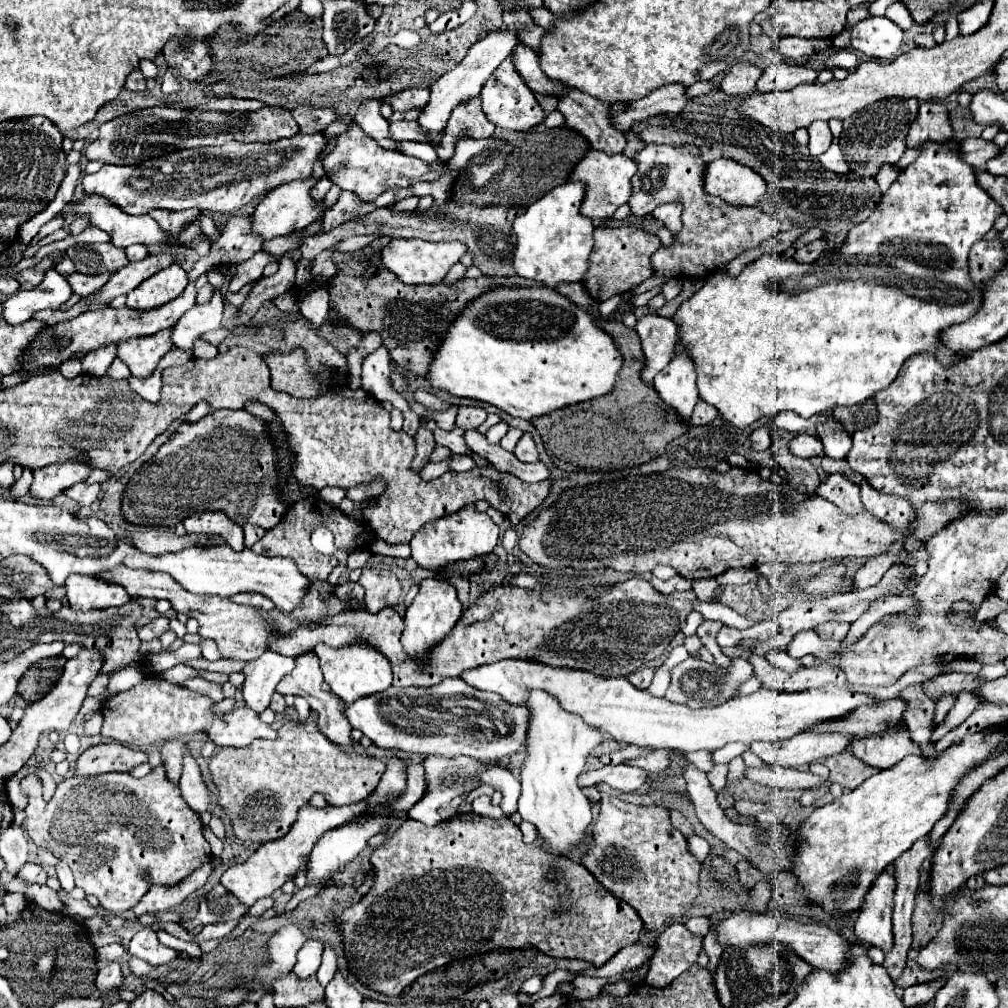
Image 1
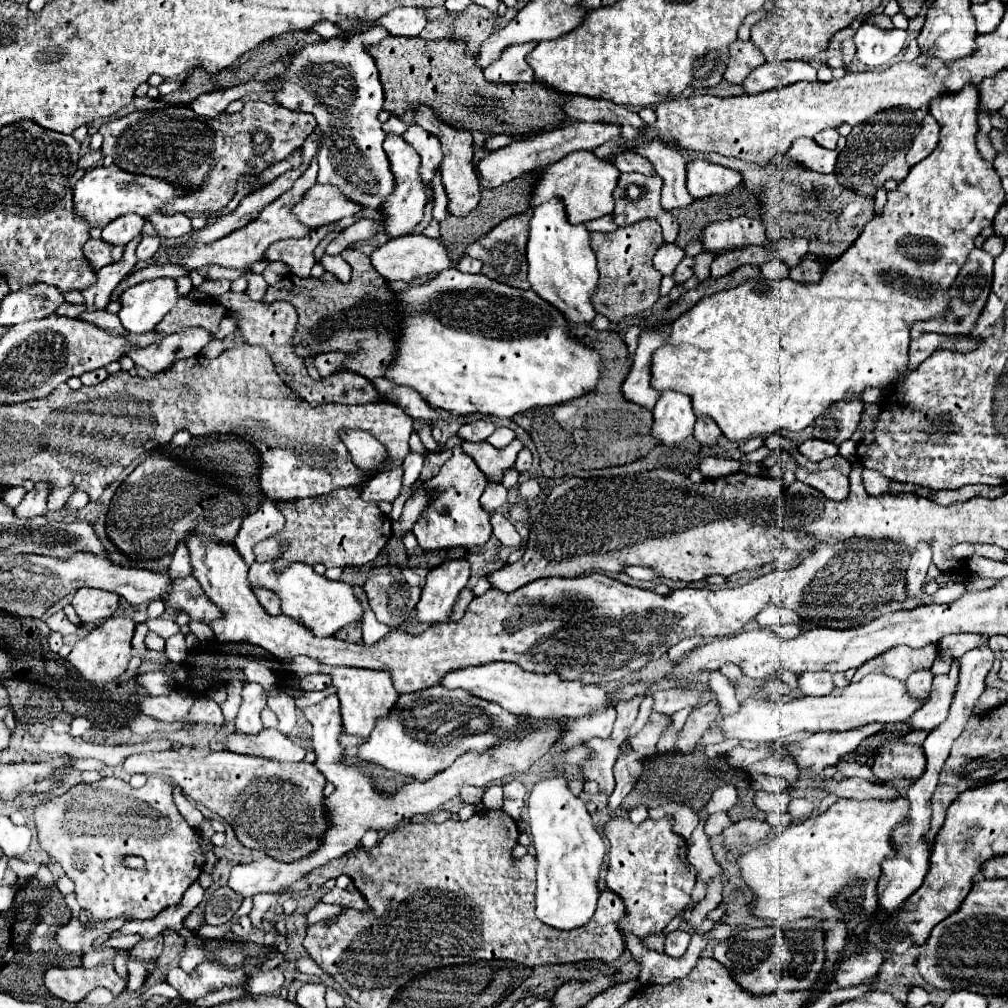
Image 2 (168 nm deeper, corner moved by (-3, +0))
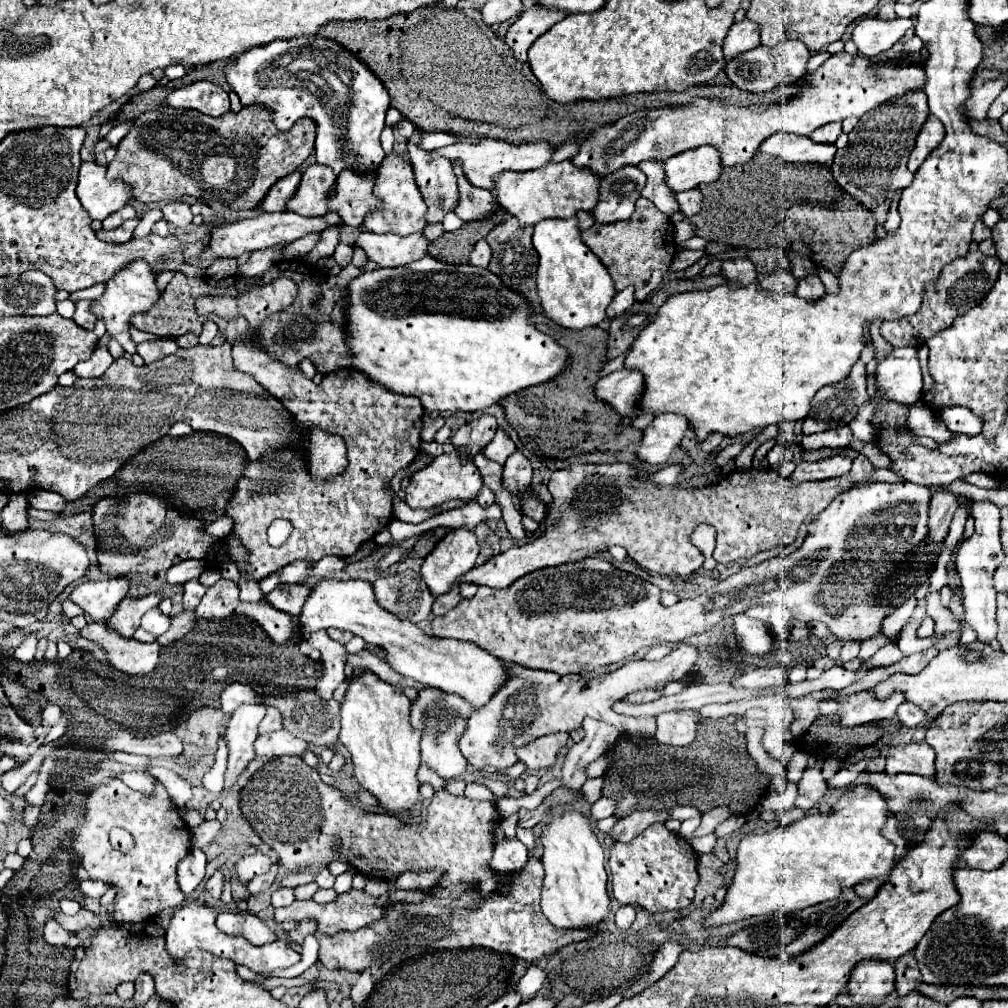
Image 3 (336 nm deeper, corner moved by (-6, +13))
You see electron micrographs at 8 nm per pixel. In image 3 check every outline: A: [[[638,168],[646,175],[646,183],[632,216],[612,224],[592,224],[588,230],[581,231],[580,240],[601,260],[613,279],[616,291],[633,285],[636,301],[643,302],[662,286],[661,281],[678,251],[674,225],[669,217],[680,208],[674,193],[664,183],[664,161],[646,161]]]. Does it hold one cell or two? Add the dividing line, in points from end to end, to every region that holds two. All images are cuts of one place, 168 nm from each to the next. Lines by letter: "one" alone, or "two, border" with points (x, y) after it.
A: two, border (641, 197), (646, 197), (668, 217)

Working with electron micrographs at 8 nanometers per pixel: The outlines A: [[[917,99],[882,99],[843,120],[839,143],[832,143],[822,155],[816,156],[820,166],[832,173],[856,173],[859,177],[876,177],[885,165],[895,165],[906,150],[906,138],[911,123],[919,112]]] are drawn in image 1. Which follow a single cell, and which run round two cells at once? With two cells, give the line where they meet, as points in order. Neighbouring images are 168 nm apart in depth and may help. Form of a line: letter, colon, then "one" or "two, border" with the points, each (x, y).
A: two, border (839, 144), (842, 157), (850, 171)

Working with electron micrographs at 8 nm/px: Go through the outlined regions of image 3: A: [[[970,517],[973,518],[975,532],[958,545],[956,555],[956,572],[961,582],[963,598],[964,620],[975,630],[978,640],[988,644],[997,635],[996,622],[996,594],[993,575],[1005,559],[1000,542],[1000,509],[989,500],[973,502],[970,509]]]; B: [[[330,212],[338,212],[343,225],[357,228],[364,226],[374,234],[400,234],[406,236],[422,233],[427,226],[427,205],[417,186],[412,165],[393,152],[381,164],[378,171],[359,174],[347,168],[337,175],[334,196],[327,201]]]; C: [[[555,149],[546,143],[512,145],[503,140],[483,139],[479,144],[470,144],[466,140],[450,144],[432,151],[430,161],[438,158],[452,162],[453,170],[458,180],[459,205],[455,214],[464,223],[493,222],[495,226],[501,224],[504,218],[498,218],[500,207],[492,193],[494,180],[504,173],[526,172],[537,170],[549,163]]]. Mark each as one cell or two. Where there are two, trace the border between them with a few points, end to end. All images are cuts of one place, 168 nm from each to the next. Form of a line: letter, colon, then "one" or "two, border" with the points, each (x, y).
A: one
B: two, border (377, 172), (373, 192), (383, 202), (379, 208), (372, 211), (363, 220), (362, 224)
C: two, border (453, 164), (455, 162), (459, 164), (463, 177), (469, 183), (491, 191)

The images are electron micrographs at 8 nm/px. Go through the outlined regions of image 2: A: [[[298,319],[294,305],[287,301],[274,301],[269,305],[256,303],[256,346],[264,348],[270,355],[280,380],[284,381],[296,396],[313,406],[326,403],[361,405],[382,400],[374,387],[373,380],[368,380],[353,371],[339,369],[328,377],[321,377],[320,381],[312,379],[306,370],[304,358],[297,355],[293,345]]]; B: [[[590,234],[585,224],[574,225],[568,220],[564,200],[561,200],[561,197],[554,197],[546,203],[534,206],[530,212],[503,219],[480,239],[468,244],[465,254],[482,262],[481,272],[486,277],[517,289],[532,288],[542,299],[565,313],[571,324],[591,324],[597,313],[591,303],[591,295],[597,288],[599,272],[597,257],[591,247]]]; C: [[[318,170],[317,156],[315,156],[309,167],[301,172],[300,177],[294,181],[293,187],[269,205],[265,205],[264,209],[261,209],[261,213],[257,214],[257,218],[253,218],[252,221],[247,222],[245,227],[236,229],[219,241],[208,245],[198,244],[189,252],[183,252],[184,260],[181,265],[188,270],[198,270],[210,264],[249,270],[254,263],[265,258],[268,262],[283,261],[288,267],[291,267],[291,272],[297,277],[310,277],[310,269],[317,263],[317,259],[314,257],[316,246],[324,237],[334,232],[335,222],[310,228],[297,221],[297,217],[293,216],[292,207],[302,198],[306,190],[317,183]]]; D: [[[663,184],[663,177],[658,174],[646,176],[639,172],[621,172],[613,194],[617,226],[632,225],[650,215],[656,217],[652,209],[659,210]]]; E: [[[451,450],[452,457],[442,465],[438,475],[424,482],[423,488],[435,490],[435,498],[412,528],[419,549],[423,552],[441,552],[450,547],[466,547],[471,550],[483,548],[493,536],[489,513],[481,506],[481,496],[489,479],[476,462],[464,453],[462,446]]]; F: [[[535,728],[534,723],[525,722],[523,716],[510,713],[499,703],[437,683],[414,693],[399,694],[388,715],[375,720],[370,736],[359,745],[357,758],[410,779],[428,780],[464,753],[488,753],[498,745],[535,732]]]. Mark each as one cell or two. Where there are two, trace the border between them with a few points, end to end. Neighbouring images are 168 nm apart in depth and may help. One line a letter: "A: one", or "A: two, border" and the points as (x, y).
A: one
B: two, border (530, 212), (524, 255), (526, 259), (526, 277), (531, 287)
C: two, border (311, 228), (306, 234), (299, 237), (276, 240), (264, 252), (264, 257)
D: one
E: one
F: one

